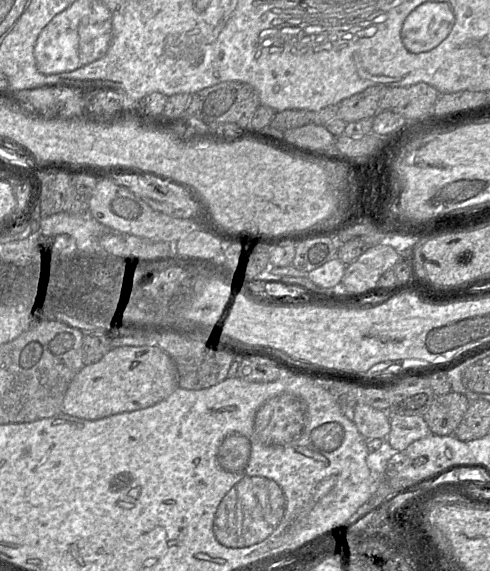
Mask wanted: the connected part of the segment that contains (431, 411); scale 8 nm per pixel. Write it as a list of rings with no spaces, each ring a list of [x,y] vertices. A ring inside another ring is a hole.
[[[450,391],[436,396],[422,417],[432,434],[452,435],[463,419],[469,402],[464,395]]]

